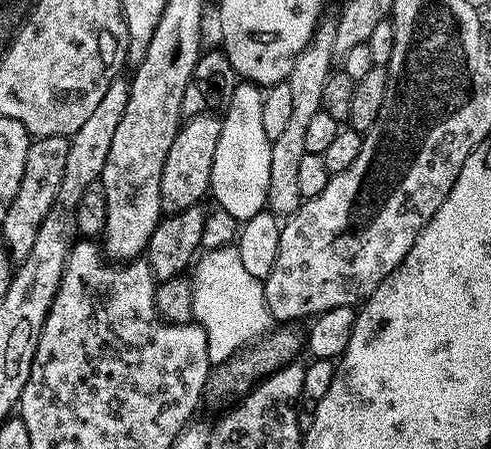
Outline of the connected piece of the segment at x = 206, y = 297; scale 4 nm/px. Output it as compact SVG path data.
M235 246L209 248L199 256L196 269L194 264L190 272L190 316L206 334L209 361L219 366L245 344L265 335L274 321L266 306L262 280L246 270Z

